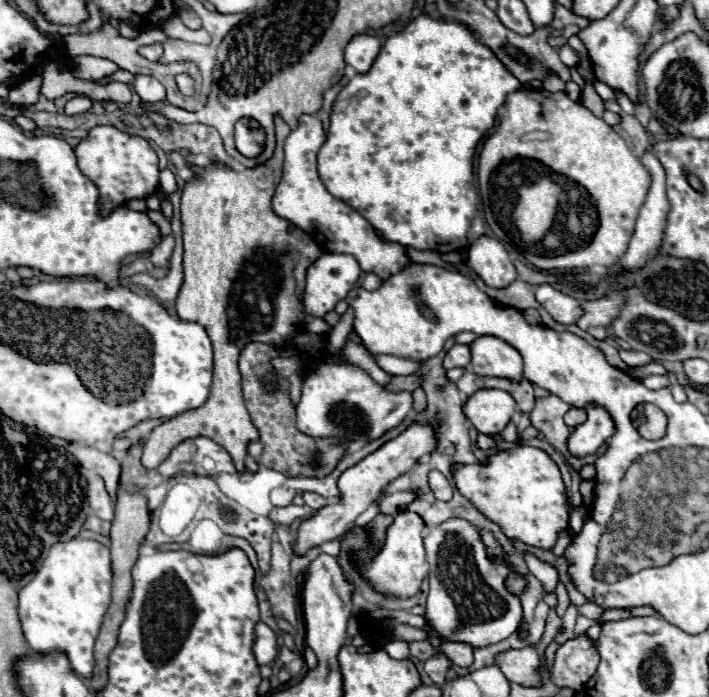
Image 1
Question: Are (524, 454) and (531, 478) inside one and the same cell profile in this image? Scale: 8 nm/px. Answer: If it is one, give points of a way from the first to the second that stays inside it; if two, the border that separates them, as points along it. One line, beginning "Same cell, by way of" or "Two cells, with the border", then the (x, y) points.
Same cell, by way of (527, 466)

